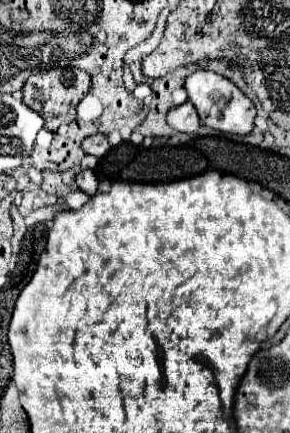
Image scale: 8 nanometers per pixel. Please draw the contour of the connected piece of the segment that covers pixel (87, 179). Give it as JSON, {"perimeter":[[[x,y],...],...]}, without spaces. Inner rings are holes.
{"perimeter":[[[83,169],[77,173],[77,185],[81,191],[85,191],[87,195],[95,195],[97,193],[97,176],[92,169]]]}

